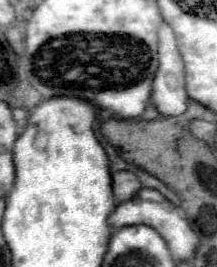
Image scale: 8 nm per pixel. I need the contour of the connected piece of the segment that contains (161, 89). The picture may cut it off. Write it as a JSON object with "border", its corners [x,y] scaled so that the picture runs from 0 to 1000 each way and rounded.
{"border":[[[770,86],[733,109],[733,258],[724,296],[705,296],[705,371],[696,386],[742,431],[797,438],[862,408],[853,348],[853,243],[806,169],[806,131]]]}

